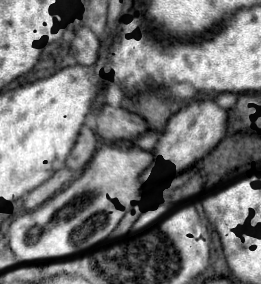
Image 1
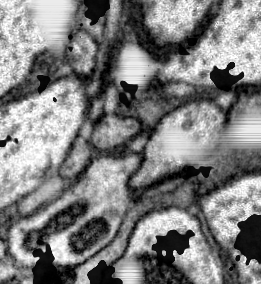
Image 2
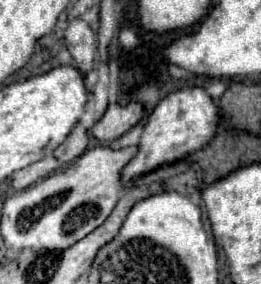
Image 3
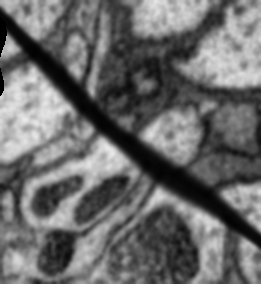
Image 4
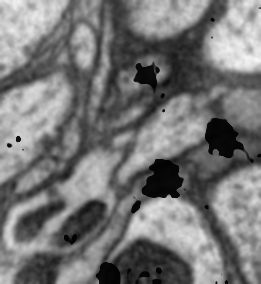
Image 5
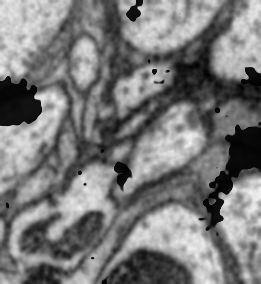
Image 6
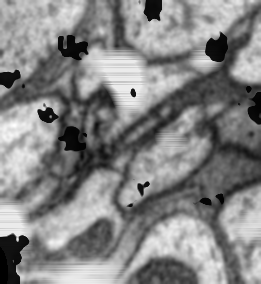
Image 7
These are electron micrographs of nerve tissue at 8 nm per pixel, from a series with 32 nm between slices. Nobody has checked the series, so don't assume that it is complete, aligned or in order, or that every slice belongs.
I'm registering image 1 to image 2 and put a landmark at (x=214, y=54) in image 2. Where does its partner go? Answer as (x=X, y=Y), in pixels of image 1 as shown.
(x=222, y=61)

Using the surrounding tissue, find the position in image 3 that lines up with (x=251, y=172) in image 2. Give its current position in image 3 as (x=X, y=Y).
(x=256, y=162)

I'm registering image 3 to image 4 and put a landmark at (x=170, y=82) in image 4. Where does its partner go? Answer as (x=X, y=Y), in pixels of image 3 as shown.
(x=175, y=71)

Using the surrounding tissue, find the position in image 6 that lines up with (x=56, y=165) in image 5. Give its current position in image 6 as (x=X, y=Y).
(x=55, y=175)

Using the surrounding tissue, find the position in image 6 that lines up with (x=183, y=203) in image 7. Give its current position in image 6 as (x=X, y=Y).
(x=179, y=193)

